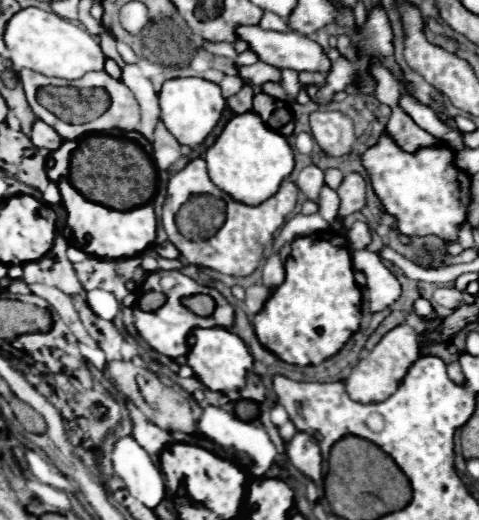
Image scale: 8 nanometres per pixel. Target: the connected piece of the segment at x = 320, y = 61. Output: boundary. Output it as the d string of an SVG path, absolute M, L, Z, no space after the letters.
M238 25L236 27L238 39L248 43L248 49L258 55L262 63L268 63L276 69L294 69L294 71L322 71L326 73L330 69L330 59L322 51L318 43L308 39L306 35L294 33L294 31L264 31L258 25Z

